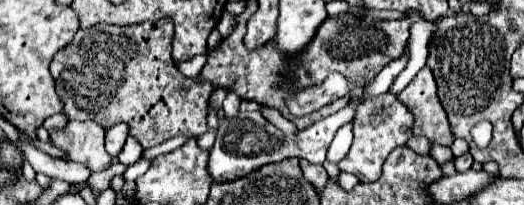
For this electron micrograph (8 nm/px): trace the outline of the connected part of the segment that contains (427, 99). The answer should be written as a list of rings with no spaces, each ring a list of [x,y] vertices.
[[[423,67],[399,93],[399,97],[415,115],[415,135],[423,135],[433,143],[445,147],[453,143],[449,121],[435,93],[435,79],[429,67]]]

